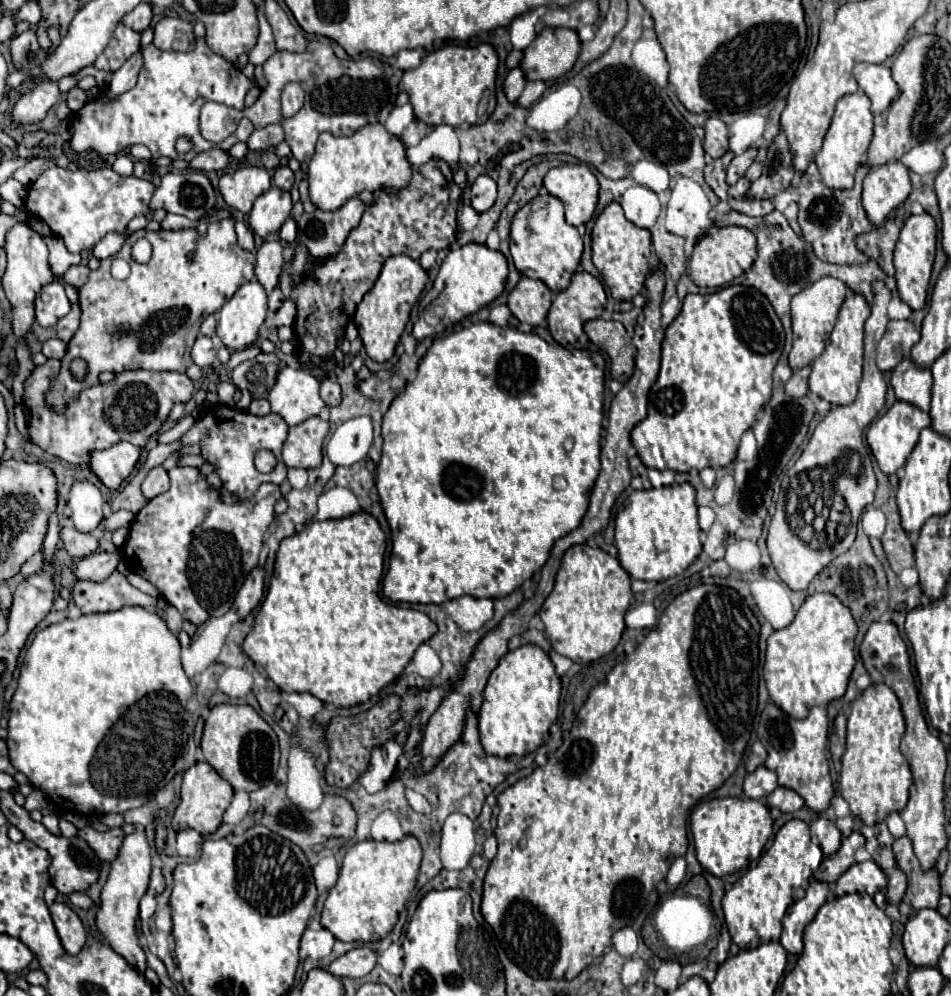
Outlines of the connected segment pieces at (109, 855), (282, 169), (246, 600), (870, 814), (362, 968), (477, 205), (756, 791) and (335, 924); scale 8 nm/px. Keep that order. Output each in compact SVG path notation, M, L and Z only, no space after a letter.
M91 826L79 830L79 836L95 850L95 854L103 860L103 862L111 862L117 856L117 850L123 842L123 832L121 828L111 828L107 832L97 832Z
M279 166L279 168L275 170L275 174L273 174L273 184L275 184L277 188L281 188L281 190L291 190L293 182L295 182L295 176L293 176L293 172L291 172L289 166Z
M257 566L251 570L251 574L247 576L247 580L243 582L241 590L235 596L235 612L239 616L239 620L247 618L251 614L253 608L259 606L263 598L263 566Z
M871 684L851 704L847 720L847 748L841 758L839 792L851 808L851 814L867 826L883 822L891 812L901 812L909 798L911 770L903 758L899 744L905 732L901 704L887 684Z
M361 946L333 960L327 970L339 978L363 978L375 968L375 964L377 964L377 954L371 948Z
M479 176L471 184L471 206L475 212L487 212L497 198L497 184L489 176Z
M761 766L755 772L747 774L745 784L743 784L743 792L747 798L765 798L767 794L771 794L777 788L777 774L771 772L769 768Z
M405 836L399 842L363 840L363 842L353 844L343 858L343 866L339 870L337 884L333 886L333 890L329 890L329 896L325 900L325 908L321 914L321 924L341 942L355 942L355 940L377 942L377 940L383 940L397 924L399 912L405 908L405 902L415 888L419 864L421 864L421 846L419 846L415 836Z

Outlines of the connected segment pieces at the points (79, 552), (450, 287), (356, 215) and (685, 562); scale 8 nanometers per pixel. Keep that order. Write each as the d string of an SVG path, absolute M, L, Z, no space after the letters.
M63 526L61 540L65 542L65 550L73 558L85 558L99 548L99 538L91 532L79 532L75 526Z
M465 244L457 250L451 250L441 262L431 290L418 303L421 314L413 326L413 338L421 342L425 336L443 332L461 318L479 312L483 306L501 296L507 276L507 258L497 250L489 250L485 244Z
M351 198L335 212L315 210L313 214L303 214L297 222L297 242L307 246L309 254L317 260L335 256L349 232L357 228L363 212L365 204L359 198Z
M673 484L665 488L651 488L633 492L625 506L615 516L615 546L619 552L621 566L635 580L659 582L673 576L679 576L687 570L687 566L701 554L701 528L697 524L697 502L695 490L691 484Z

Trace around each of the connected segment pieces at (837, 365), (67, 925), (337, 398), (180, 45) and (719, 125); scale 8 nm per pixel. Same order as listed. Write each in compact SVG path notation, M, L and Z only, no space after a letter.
M849 294L839 310L837 324L831 332L831 338L819 358L811 364L809 390L819 398L827 400L833 406L851 404L857 396L861 382L861 364L863 364L863 324L869 318L869 306L861 294Z
M53 902L49 906L55 928L59 932L59 938L69 954L77 954L85 946L85 928L79 920L79 916L65 904L65 902Z
M329 376L321 380L321 398L327 406L337 406L341 402L341 386L337 384L337 380Z
M165 16L157 22L157 26L153 28L155 38L153 44L159 50L175 50L175 52L189 52L193 50L195 44L195 34L193 34L193 26L181 18L171 18Z
M711 116L705 122L705 140L703 148L711 158L721 158L729 150L729 140L727 140L727 126L721 118Z

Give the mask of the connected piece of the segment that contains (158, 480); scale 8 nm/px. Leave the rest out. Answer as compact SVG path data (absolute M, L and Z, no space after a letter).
M155 466L147 474L147 478L143 482L143 494L145 494L145 498L151 500L151 498L159 496L161 492L165 492L167 488L169 488L169 474L167 474L167 470L163 466Z

